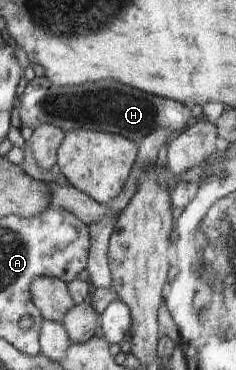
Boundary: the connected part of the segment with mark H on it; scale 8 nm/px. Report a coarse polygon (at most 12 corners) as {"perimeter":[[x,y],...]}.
{"perimeter":[[113,80],[23,90],[21,128],[133,141],[194,121],[185,104]]}

